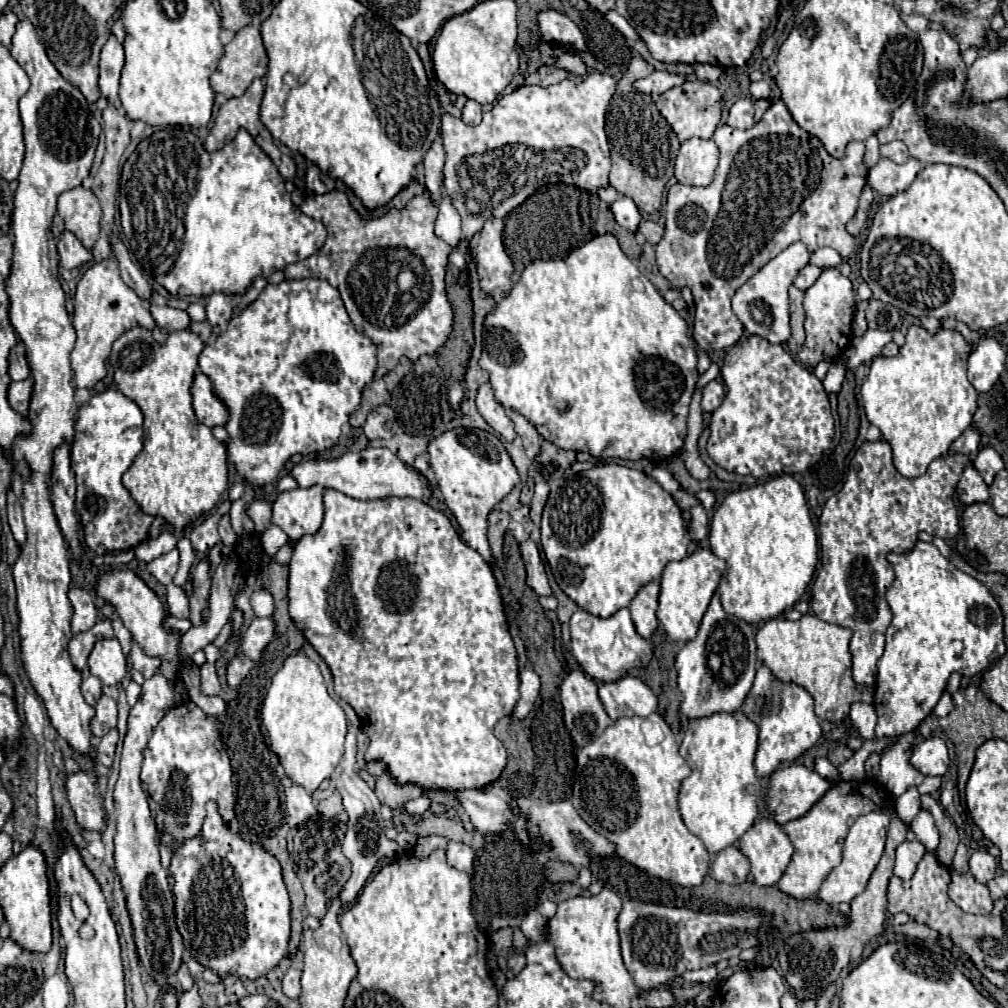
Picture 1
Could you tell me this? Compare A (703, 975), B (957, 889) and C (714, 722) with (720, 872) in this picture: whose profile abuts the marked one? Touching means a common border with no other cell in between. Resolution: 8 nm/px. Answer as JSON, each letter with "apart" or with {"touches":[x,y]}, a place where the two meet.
{"A":"apart","B":"apart","C":{"touches":[724,849]}}

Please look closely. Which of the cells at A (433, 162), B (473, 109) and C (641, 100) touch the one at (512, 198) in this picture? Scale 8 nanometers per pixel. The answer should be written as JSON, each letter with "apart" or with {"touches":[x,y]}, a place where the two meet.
{"A":{"touches":[444,162]},"B":{"touches":[471,124]},"C":{"touches":[606,133]}}

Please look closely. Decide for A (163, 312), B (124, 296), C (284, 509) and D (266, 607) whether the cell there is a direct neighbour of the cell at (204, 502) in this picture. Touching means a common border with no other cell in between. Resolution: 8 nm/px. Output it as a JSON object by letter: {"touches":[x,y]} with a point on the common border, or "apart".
{"A":{"touches":[177,330]},"B":{"touches":[123,333]},"C":"apart","D":"apart"}

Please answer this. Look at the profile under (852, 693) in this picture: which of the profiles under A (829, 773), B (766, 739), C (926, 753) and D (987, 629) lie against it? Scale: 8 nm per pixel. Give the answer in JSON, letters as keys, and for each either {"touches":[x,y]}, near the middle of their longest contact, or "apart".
{"A":"apart","B":{"touches":[795,683]},"C":"apart","D":{"touches":[873,694]}}

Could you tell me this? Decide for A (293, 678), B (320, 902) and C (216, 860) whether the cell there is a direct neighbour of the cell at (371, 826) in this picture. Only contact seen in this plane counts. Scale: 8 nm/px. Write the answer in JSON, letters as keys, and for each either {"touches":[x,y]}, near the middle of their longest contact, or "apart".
{"A":{"touches":[344,751]},"B":{"touches":[347,859]},"C":"apart"}

